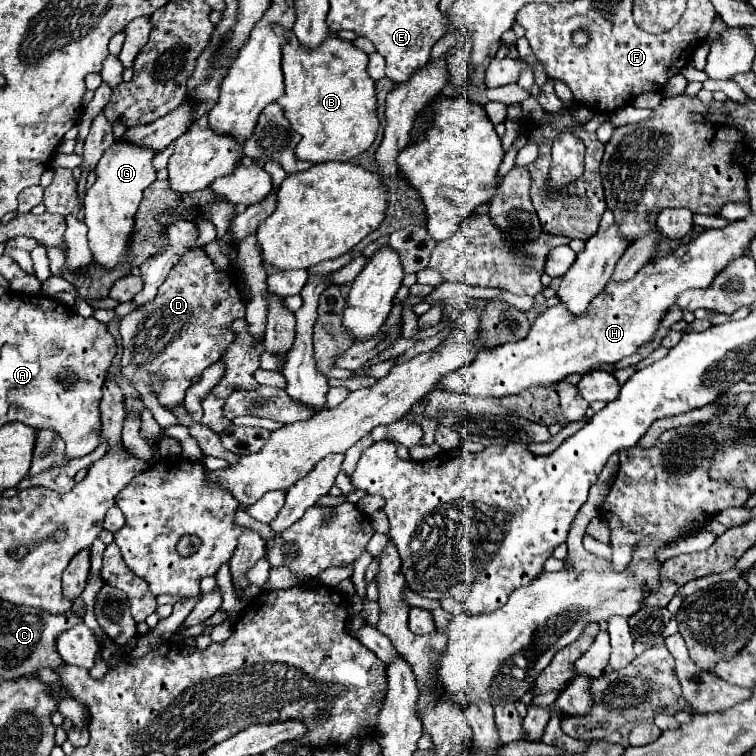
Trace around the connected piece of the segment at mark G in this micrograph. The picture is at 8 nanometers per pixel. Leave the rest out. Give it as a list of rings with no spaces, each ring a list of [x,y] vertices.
[[[116,140],[96,166],[96,182],[84,194],[84,212],[92,256],[104,268],[114,268],[128,254],[128,242],[134,232],[134,214],[142,200],[142,192],[156,180],[152,156],[154,152],[150,148]]]

